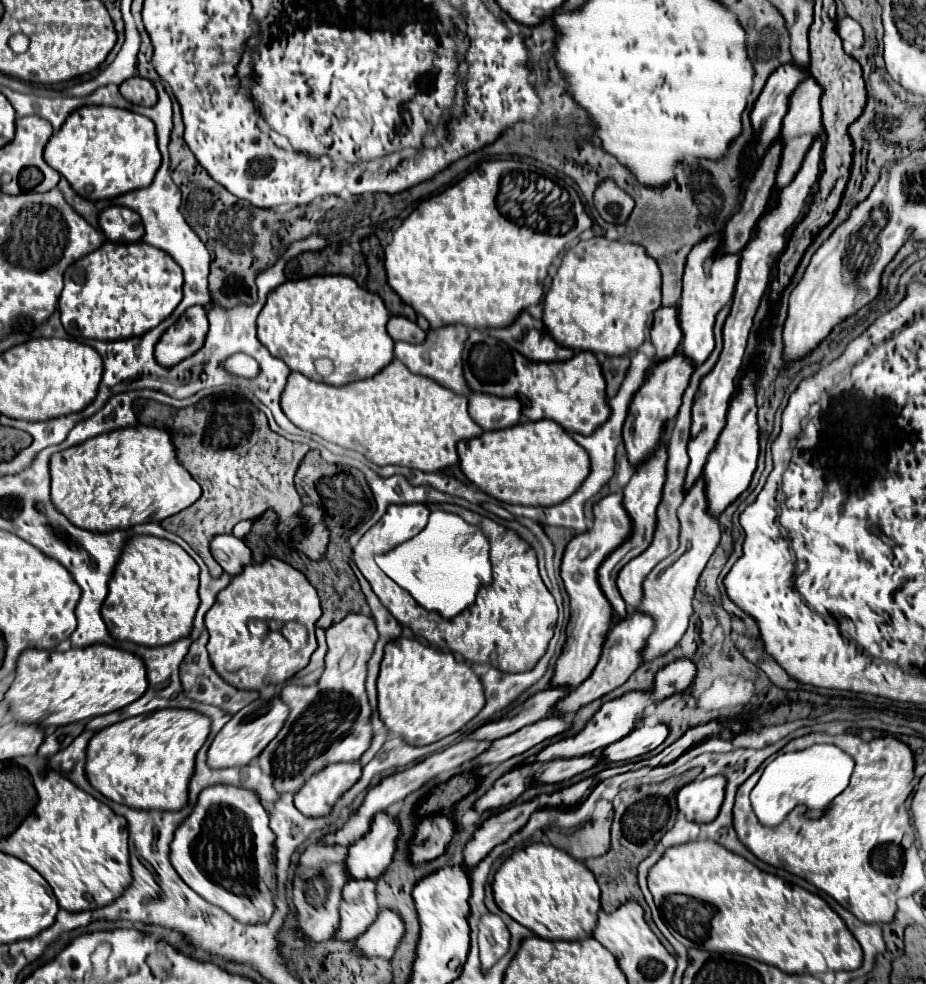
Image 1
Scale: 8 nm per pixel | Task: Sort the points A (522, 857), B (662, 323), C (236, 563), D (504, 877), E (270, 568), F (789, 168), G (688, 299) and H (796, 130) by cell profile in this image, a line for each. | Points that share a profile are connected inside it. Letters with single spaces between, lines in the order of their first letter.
A D
B
C
E
F H
G

